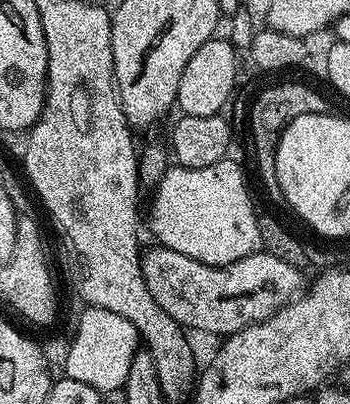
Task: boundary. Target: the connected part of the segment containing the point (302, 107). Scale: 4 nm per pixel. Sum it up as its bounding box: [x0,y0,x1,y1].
[249,83,330,197]

